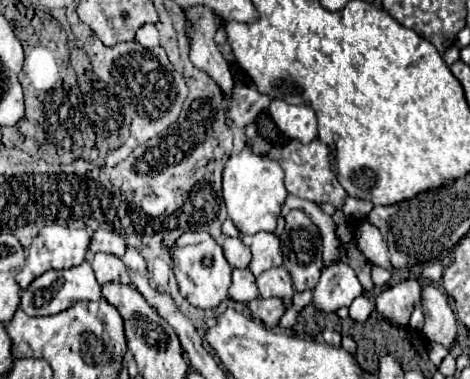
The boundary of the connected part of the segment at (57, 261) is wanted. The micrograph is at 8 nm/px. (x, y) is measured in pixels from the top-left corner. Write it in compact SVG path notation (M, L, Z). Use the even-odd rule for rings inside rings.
M50 225L44 227L32 241L30 249L28 249L28 257L26 257L26 265L22 267L22 271L16 275L16 283L20 289L28 289L28 285L40 277L42 273L50 271L50 269L70 269L80 265L86 259L86 251L90 247L92 241L92 233L88 229L70 229L70 227L60 227L60 225Z

